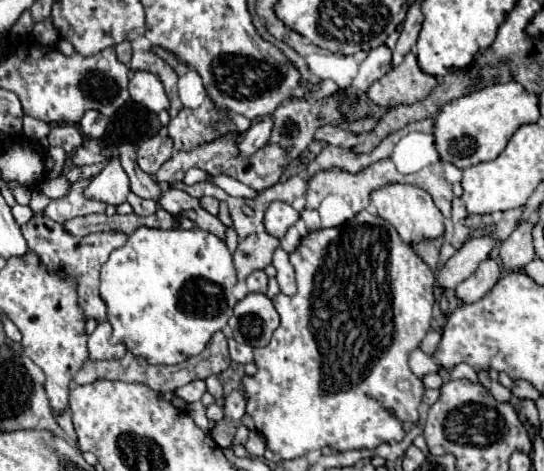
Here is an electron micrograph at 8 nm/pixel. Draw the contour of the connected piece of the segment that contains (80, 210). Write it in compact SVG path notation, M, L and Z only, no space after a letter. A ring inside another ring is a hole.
M79 179L71 183L71 189L65 197L51 200L49 205L43 209L43 215L47 215L53 221L67 221L79 215L89 215L89 213L105 213L105 203L97 199L85 197L85 189L91 183L91 179Z

